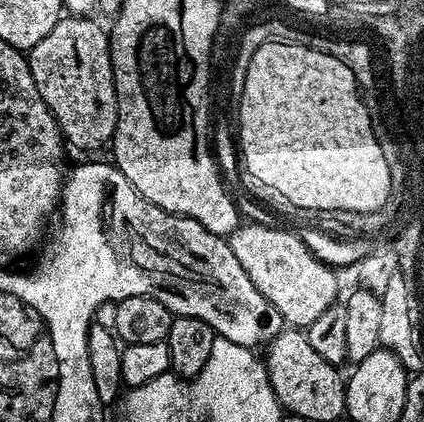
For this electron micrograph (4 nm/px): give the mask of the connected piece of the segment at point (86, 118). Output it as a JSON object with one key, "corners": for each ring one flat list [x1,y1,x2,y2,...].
{"corners":[[63,16,61,21,36,43,36,47,28,50,28,60,32,79,36,79,36,91,48,103,48,111,56,119,67,146,75,145,78,149,98,149,101,145,109,146,114,139,118,122,118,96,110,58,110,39,107,30,101,29,89,16]]}

